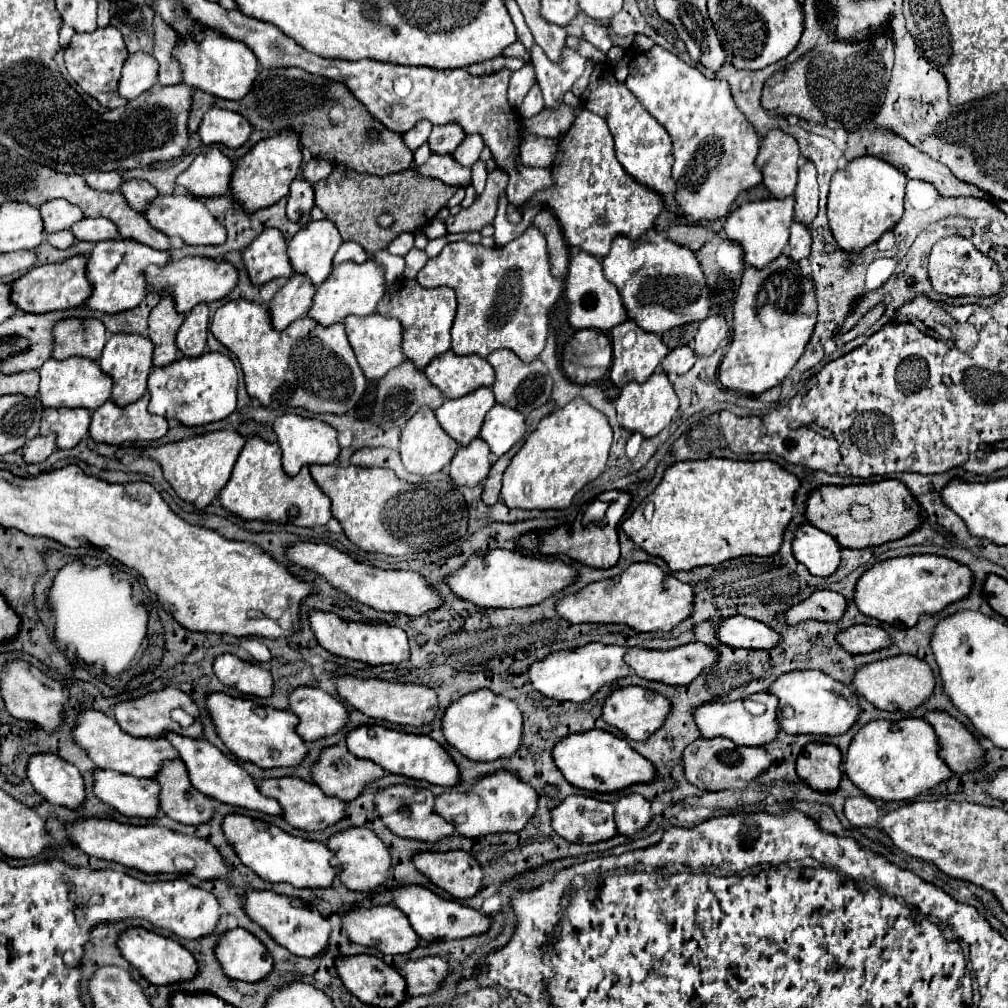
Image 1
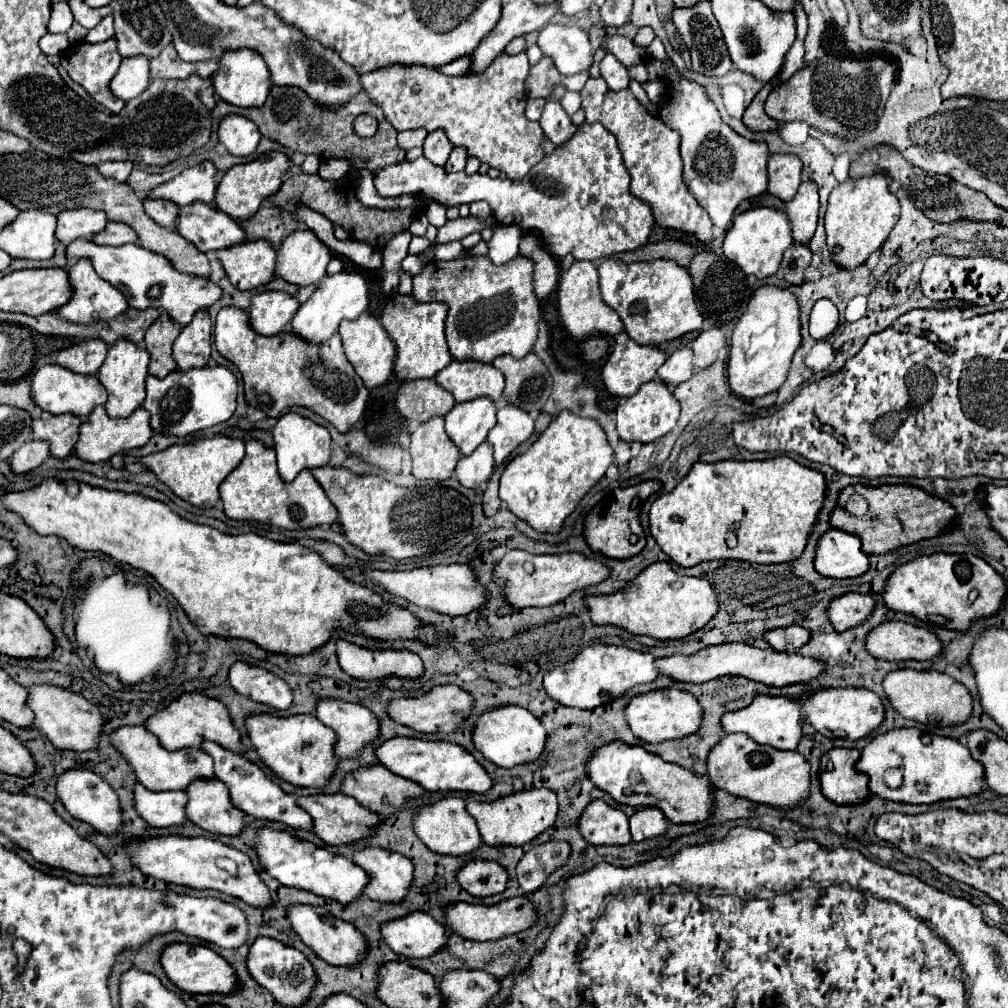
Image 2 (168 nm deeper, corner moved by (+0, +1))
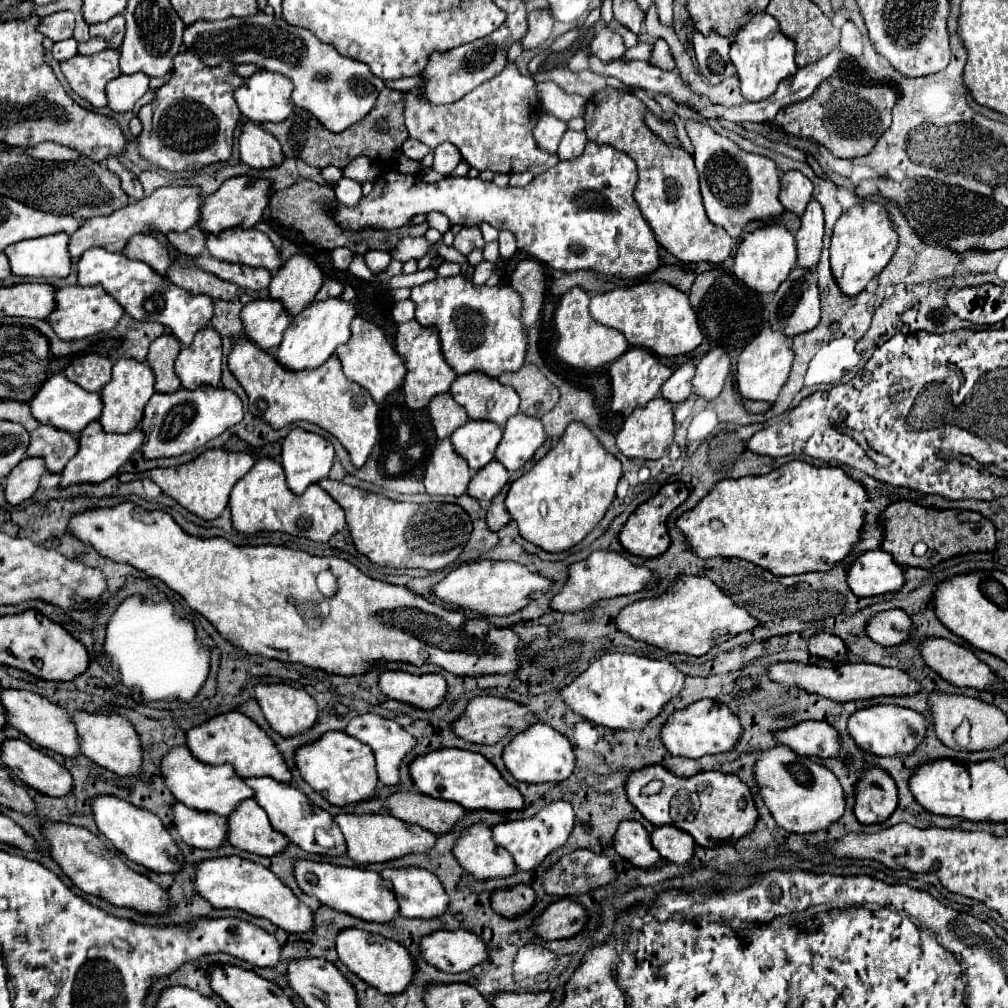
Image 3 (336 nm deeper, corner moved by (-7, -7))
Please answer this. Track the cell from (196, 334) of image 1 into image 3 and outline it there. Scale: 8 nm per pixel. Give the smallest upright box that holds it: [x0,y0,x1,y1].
[175,327,221,389]

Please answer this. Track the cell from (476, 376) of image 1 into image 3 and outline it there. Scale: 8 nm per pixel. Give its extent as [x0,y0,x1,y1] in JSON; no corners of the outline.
[451,373,519,425]

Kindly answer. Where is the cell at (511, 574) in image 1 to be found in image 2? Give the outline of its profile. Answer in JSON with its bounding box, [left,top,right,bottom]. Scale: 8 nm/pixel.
[492,549,608,607]

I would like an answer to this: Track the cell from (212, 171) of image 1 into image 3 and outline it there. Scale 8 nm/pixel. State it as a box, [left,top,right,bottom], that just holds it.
[69,187,203,259]

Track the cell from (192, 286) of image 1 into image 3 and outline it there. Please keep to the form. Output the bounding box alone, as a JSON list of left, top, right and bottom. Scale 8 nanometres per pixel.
[77,247,213,347]

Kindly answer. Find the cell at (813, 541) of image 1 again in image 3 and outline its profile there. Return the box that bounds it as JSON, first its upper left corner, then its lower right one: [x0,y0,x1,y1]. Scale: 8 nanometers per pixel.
[847,551,905,597]

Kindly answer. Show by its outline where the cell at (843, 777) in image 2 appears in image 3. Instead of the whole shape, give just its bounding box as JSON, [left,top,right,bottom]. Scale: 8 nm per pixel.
[855,769,897,825]

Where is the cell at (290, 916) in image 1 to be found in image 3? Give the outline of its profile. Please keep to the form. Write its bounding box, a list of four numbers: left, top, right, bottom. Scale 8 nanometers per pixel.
[337,929,417,995]

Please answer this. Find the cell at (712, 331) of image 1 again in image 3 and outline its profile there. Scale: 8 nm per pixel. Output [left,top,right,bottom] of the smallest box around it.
[693,349,731,399]

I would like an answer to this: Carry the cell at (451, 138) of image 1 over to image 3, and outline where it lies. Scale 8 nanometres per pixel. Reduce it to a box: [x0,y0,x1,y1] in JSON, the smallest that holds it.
[433,143,463,177]

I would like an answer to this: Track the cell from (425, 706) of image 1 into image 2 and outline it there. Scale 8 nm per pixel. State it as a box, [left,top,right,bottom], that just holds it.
[386,685,472,733]

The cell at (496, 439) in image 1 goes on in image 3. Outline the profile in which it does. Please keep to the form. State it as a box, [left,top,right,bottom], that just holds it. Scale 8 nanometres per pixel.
[495,413,545,473]

